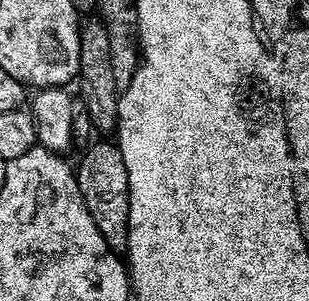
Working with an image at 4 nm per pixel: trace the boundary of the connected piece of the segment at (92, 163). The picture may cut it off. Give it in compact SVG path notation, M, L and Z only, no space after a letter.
M91 142L82 160L76 163L78 188L88 213L92 213L92 221L96 221L96 229L100 229L100 237L108 241L112 250L122 253L128 245L128 169L124 169L117 142L98 142Z

